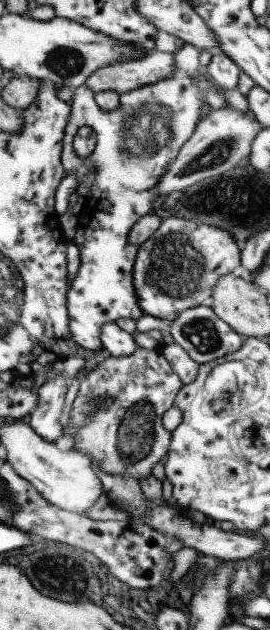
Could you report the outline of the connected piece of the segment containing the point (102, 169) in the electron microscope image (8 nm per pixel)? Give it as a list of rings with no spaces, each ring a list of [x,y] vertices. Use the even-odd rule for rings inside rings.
[[[184,43],[172,58],[174,71],[170,76],[122,93],[118,107],[112,111],[102,111],[96,105],[93,91],[86,84],[72,89],[60,161],[65,174],[74,172],[78,182],[92,167],[96,174],[85,206],[76,215],[76,233],[70,242],[79,251],[80,266],[67,285],[65,300],[71,342],[88,351],[101,347],[99,328],[103,323],[120,317],[136,321],[144,315],[136,303],[132,285],[131,270],[137,246],[130,245],[126,238],[134,223],[150,210],[158,197],[155,191],[158,178],[194,131],[203,99],[196,87],[196,74],[200,69],[198,50]],[[82,125],[94,131],[96,141],[92,152],[80,158],[72,148],[72,138]]]

